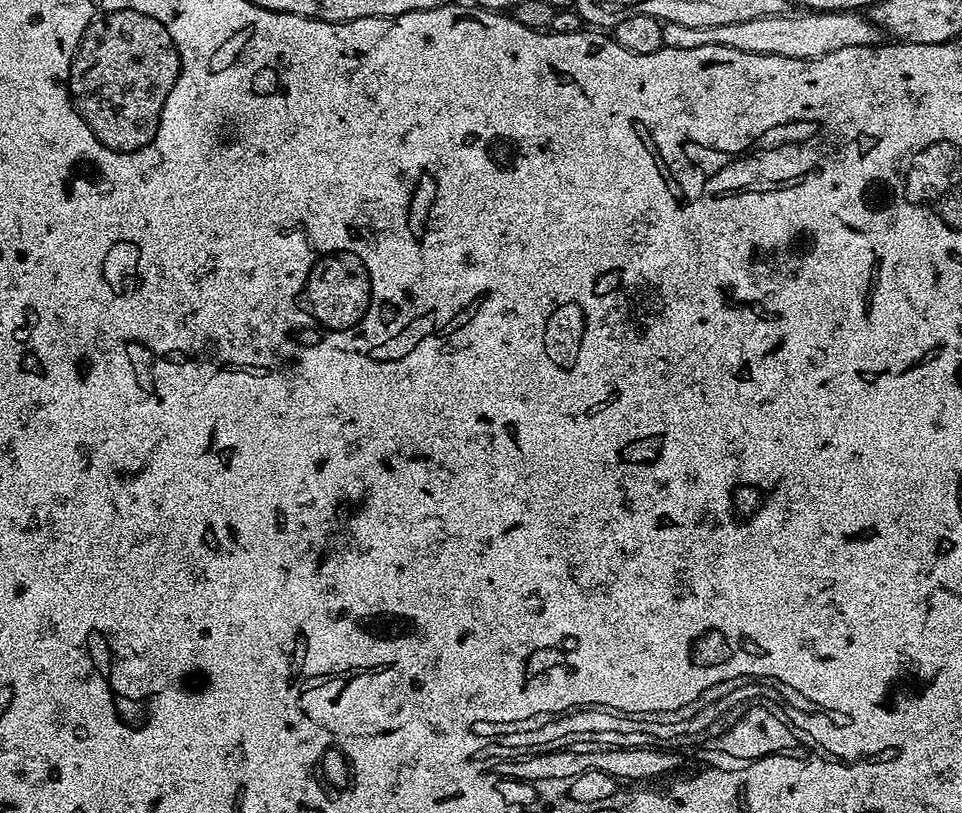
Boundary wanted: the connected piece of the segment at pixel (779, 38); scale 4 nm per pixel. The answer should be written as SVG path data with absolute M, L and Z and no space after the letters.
M808 10L805 16L785 14L774 18L757 18L755 22L738 22L734 26L710 26L691 28L677 24L664 24L662 42L665 48L693 48L694 46L730 46L734 50L754 54L774 54L782 58L813 60L834 50L846 50L846 46L866 46L881 43L882 33L867 15L856 10L847 12L818 12Z

